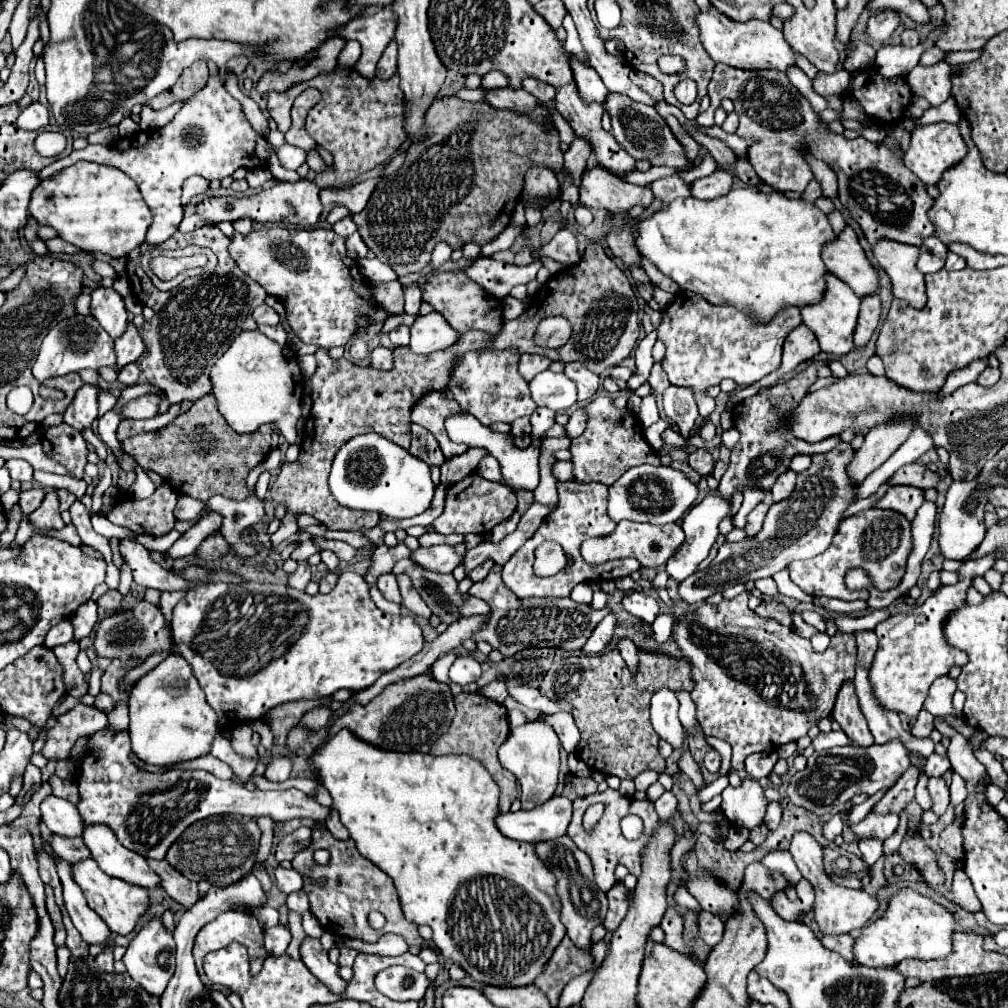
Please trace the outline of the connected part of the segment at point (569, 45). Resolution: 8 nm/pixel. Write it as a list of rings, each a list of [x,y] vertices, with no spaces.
[[[569,13],[564,17],[562,26],[565,28],[567,33],[567,38],[564,41],[565,50],[571,54],[577,55],[577,57],[583,59],[585,63],[589,63],[589,57],[580,42],[574,22]]]

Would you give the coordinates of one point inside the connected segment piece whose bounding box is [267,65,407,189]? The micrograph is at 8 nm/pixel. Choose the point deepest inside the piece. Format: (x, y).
(361, 122)

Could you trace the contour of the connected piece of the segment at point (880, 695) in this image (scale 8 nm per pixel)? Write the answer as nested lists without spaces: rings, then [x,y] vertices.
[[[995,557],[965,561],[963,567],[959,569],[959,575],[961,575],[959,583],[939,587],[925,603],[913,607],[911,611],[897,613],[875,627],[875,633],[879,637],[879,649],[869,669],[869,683],[873,687],[873,697],[877,699],[881,707],[915,719],[919,711],[923,709],[931,683],[937,677],[947,675],[951,665],[967,663],[967,655],[963,651],[945,643],[945,637],[941,631],[943,621],[947,613],[951,613],[961,603],[965,603],[965,593],[967,593],[967,587],[971,585],[971,579],[975,575],[983,575],[987,569],[993,567],[993,563],[995,563]]]

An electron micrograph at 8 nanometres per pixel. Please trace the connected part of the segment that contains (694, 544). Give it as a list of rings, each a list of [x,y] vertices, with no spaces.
[[[709,476],[709,493],[705,495],[705,499],[697,505],[693,505],[689,509],[689,513],[683,517],[683,531],[685,531],[685,541],[679,547],[679,553],[675,553],[675,557],[671,557],[671,561],[667,561],[667,573],[675,579],[675,581],[683,581],[685,577],[689,577],[691,573],[695,573],[697,565],[707,557],[709,549],[713,547],[713,543],[719,537],[719,521],[731,515],[731,499],[725,499],[719,495],[719,481],[715,481],[713,476]]]

